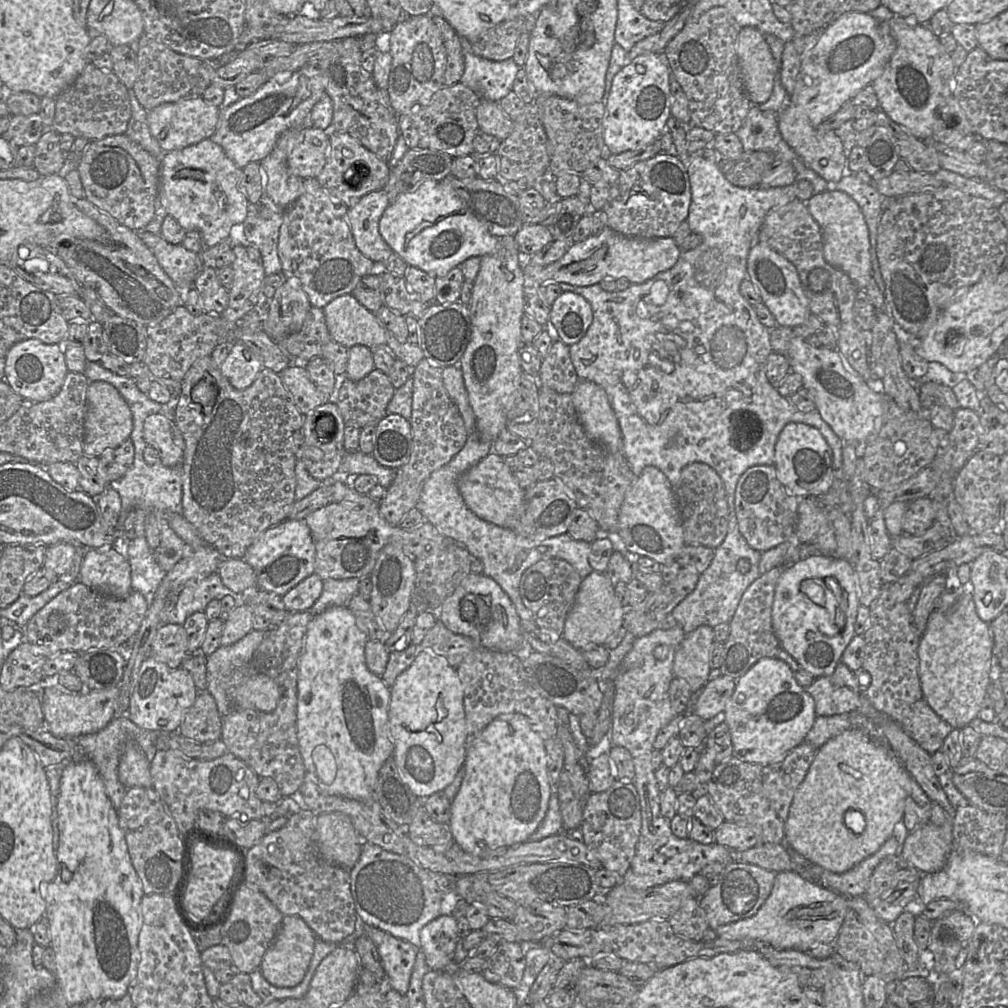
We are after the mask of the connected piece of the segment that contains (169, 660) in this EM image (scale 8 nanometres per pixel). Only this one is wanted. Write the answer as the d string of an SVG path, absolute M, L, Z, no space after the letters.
M160 625L151 643L149 656L165 663L170 668L179 668L182 661L189 656L183 626Z

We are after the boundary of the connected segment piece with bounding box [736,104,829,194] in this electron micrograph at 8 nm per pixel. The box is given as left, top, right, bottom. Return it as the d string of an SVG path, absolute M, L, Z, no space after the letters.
M752 104L741 127L736 132L744 152L771 151L776 160L789 162L796 171L796 180L807 180L814 194L829 190L829 184L816 172L806 167L793 149L783 140L778 128L778 112L761 110L760 104Z

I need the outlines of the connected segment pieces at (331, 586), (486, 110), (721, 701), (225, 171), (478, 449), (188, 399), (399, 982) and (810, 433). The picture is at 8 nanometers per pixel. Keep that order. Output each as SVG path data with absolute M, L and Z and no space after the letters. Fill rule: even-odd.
M359 578L326 579L317 601L310 608L312 616L316 616L332 606L346 606L350 599L358 594Z
M481 99L476 109L479 130L505 140L513 131L514 122L504 113L499 102Z
M719 669L711 670L710 679L701 689L694 704L694 713L705 721L722 713L735 685L735 679L721 675Z
M210 138L180 150L164 152L160 164L159 197L167 215L176 219L187 232L198 231L203 241L203 248L212 247L226 240L229 238L232 226L242 224L249 210L249 201L240 188L241 171L242 169L235 165L223 148Z
M476 431L468 434L462 449L444 466L432 472L425 481L416 508L437 531L463 545L468 552L483 564L483 574L495 580L514 604L521 621L533 621L533 615L522 602L519 584L526 569L540 560L562 559L571 564L583 579L593 568L589 564L591 543L575 540L568 533L558 536L527 536L512 529L503 528L480 519L465 504L458 480L463 473L480 462L492 450L492 444L483 441Z
M205 356L196 360L186 373L186 376L181 383L180 393L175 401L174 418L185 442L182 461L182 516L196 528L204 543L216 549L222 558L242 559L246 549L260 534L268 528L287 519L291 507L295 502L294 497L296 488L295 463L297 459L292 453L291 438L295 431L302 428L303 418L304 415L302 415L296 407L291 393L283 384L278 373L275 373L268 368L263 367L253 383L243 390L237 390L230 384L228 379L222 375L220 368L213 364L210 356ZM202 379L210 380L217 387L217 399L212 406L202 406L192 400L192 389L197 382Z
M358 917L353 934L347 938L348 941L343 941L341 944L353 946L354 940L361 935L367 935L378 950L385 972L386 987L405 995L420 948L379 928L369 926Z
M795 422L786 424L775 444L774 467L778 480L799 499L821 496L831 489L834 473L832 451L815 427Z

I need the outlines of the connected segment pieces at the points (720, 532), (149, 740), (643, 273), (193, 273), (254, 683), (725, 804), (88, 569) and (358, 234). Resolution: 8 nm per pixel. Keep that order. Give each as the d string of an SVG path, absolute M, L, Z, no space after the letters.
M701 462L685 466L674 486L674 495L682 522L685 545L716 549L725 539L728 530L727 497L723 481L717 472Z
M122 715L120 717L113 717L105 728L96 733L64 739L71 739L75 745L70 761L90 760L94 764L104 783L106 794L110 799L113 808L117 811L125 792L128 789L119 781L117 772L124 743L128 740L135 741L143 752L151 758L158 750L156 739L159 734L162 733L139 728L127 715Z
M606 227L598 235L571 243L565 255L547 266L528 262L529 255L519 252L519 262L525 277L525 286L539 286L545 283L568 283L574 286L599 284L605 278L626 278L631 284L640 284L658 273L673 267L677 262L680 247L673 237L637 238L627 237Z
M146 230L137 232L179 290L188 291L194 285L197 274L204 268L201 253L187 250L182 244L171 244L161 235Z
M251 630L243 638L228 646L219 646L206 659L206 691L215 700L221 717L230 713L253 709L273 711L279 701L279 688L268 675L259 672L253 664L253 654L262 642L265 631Z
M802 741L779 761L759 765L731 756L714 767L704 792L709 796L724 821L748 827L759 835L762 843L784 842L784 826L794 794L805 778L818 748Z
M112 548L87 549L77 581L115 598L124 598L132 591L129 561Z
M384 190L372 191L348 209L348 222L356 247L375 263L385 262L393 253L379 232L379 221L389 205Z

